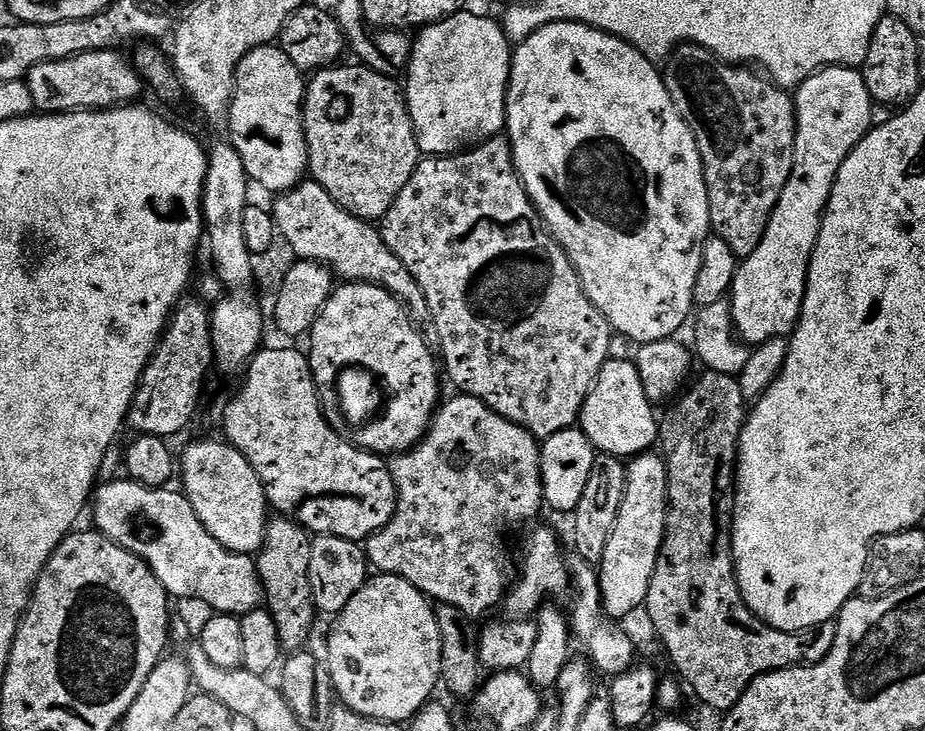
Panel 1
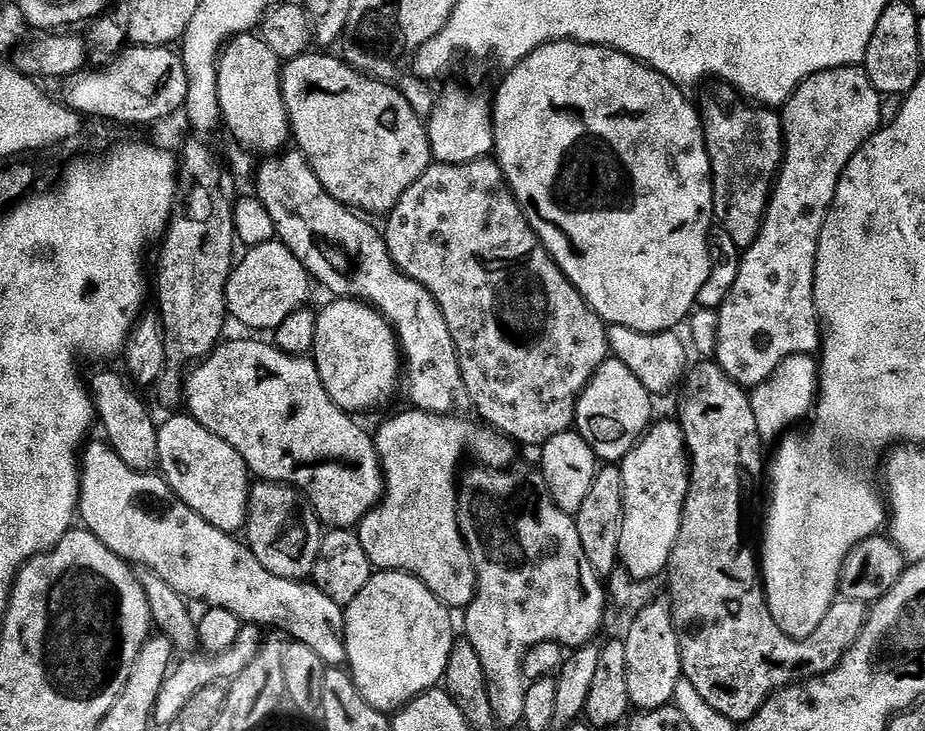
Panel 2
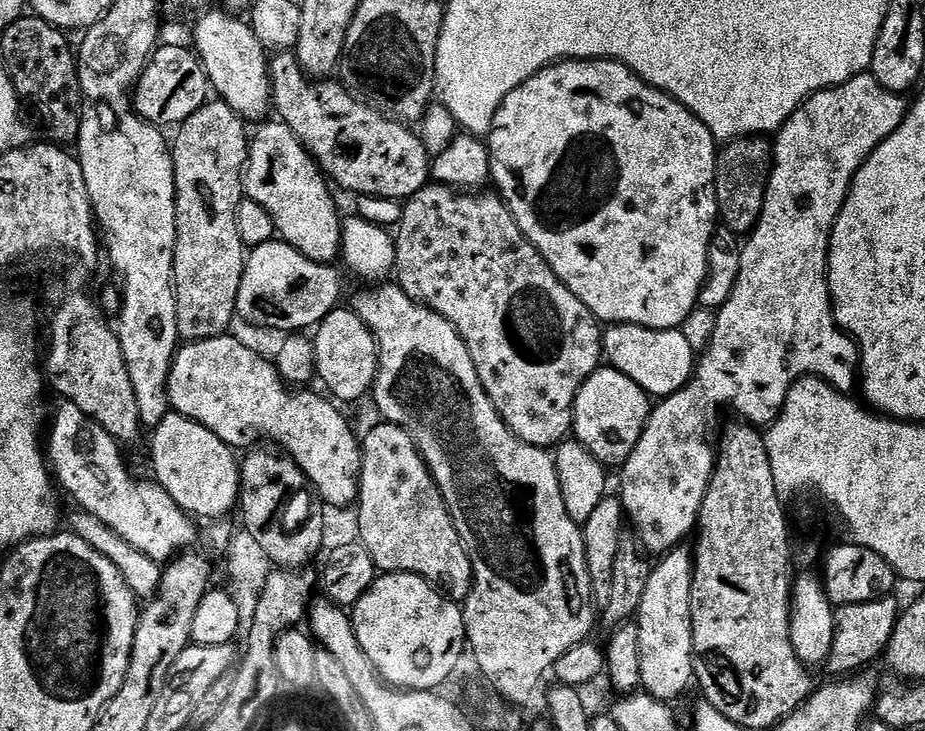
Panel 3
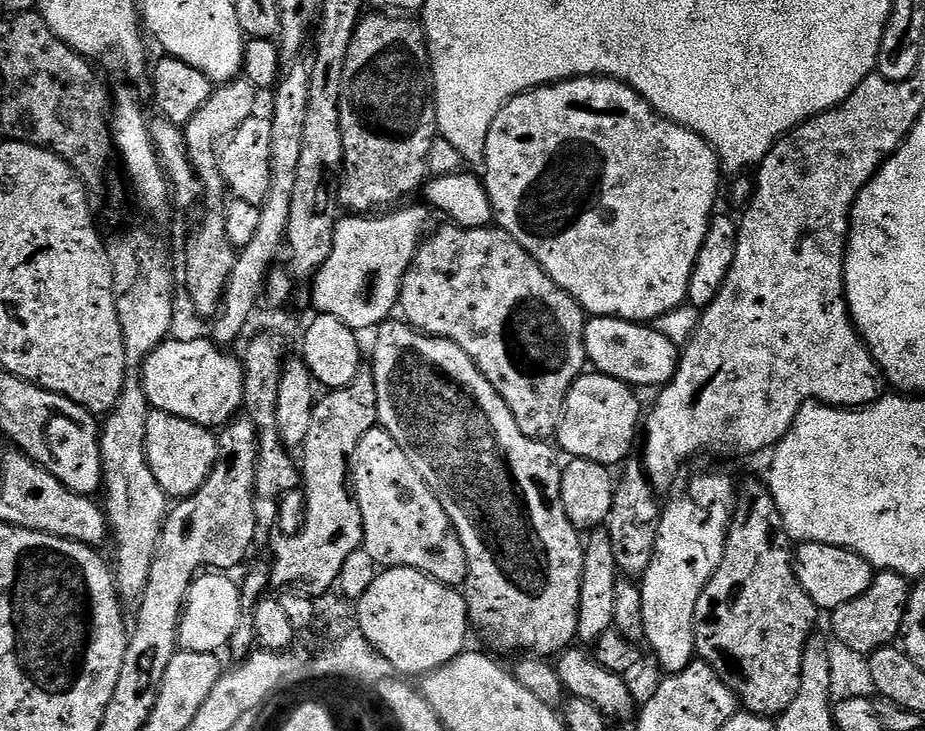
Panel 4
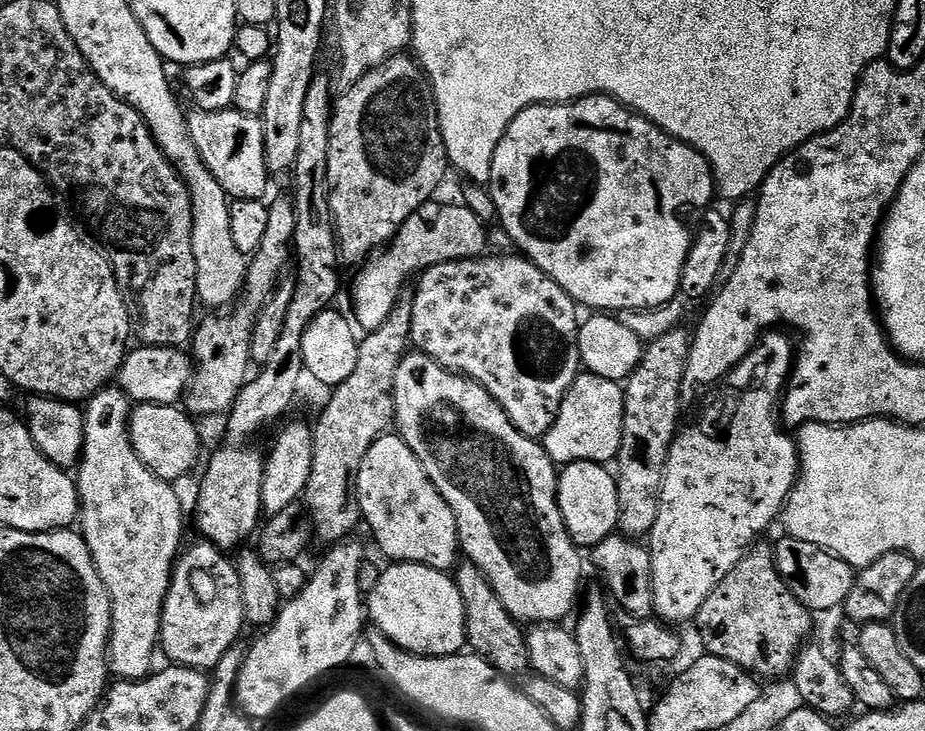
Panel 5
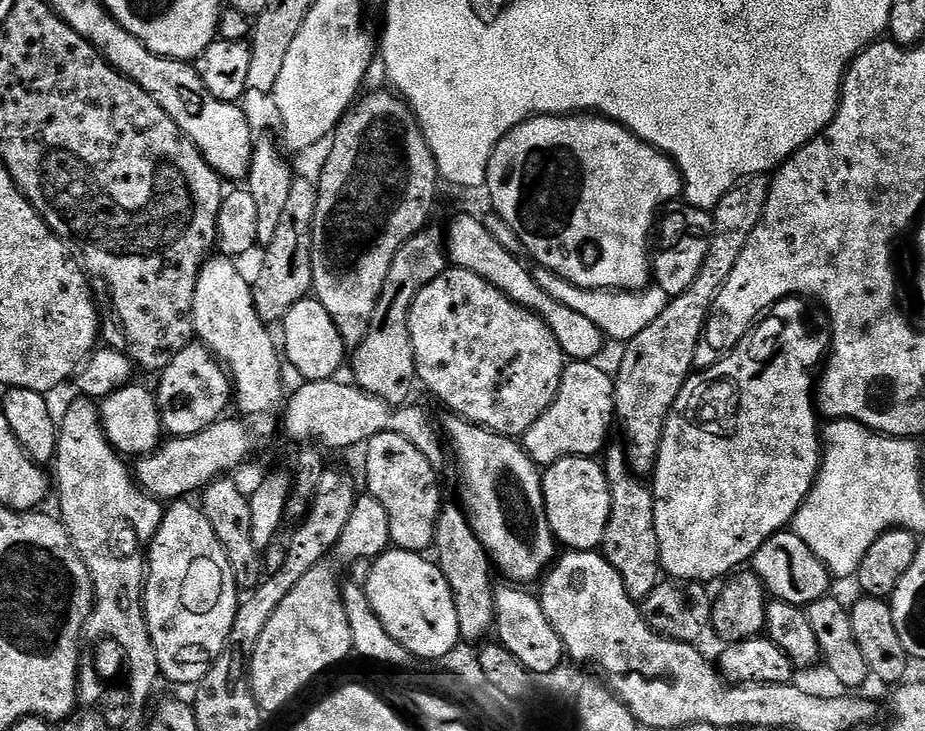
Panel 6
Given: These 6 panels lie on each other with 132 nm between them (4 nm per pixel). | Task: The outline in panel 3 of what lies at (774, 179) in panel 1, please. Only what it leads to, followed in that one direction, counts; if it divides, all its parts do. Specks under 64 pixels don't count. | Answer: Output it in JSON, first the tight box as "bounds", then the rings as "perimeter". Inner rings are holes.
{"bounds":[716,135,774,234],"perimeter":[[[763,135],[745,136],[727,141],[716,157],[716,201],[720,207],[719,219],[723,227],[737,234],[751,233],[760,220],[764,208],[764,191],[772,172],[774,148]]]}

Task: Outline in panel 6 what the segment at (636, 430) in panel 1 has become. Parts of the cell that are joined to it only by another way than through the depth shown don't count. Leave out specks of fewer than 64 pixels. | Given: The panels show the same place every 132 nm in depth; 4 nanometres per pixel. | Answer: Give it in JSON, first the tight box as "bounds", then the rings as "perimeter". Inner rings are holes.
{"bounds":[522,360,616,466],"perimeter":[[[578,360],[569,363],[567,367],[565,367],[564,373],[562,374],[560,392],[556,396],[556,401],[541,414],[541,416],[538,418],[538,422],[534,422],[534,426],[530,426],[530,430],[524,433],[522,437],[522,443],[526,451],[528,451],[529,458],[531,458],[532,461],[537,464],[537,466],[547,466],[552,464],[555,460],[561,460],[567,456],[590,456],[596,458],[605,451],[606,445],[609,443],[609,441],[607,442],[608,431],[611,430],[612,420],[614,421],[614,417],[616,416],[616,385],[614,383],[613,377],[611,375],[607,376],[607,374],[604,373],[598,365],[599,363],[589,362],[587,360]]]}

